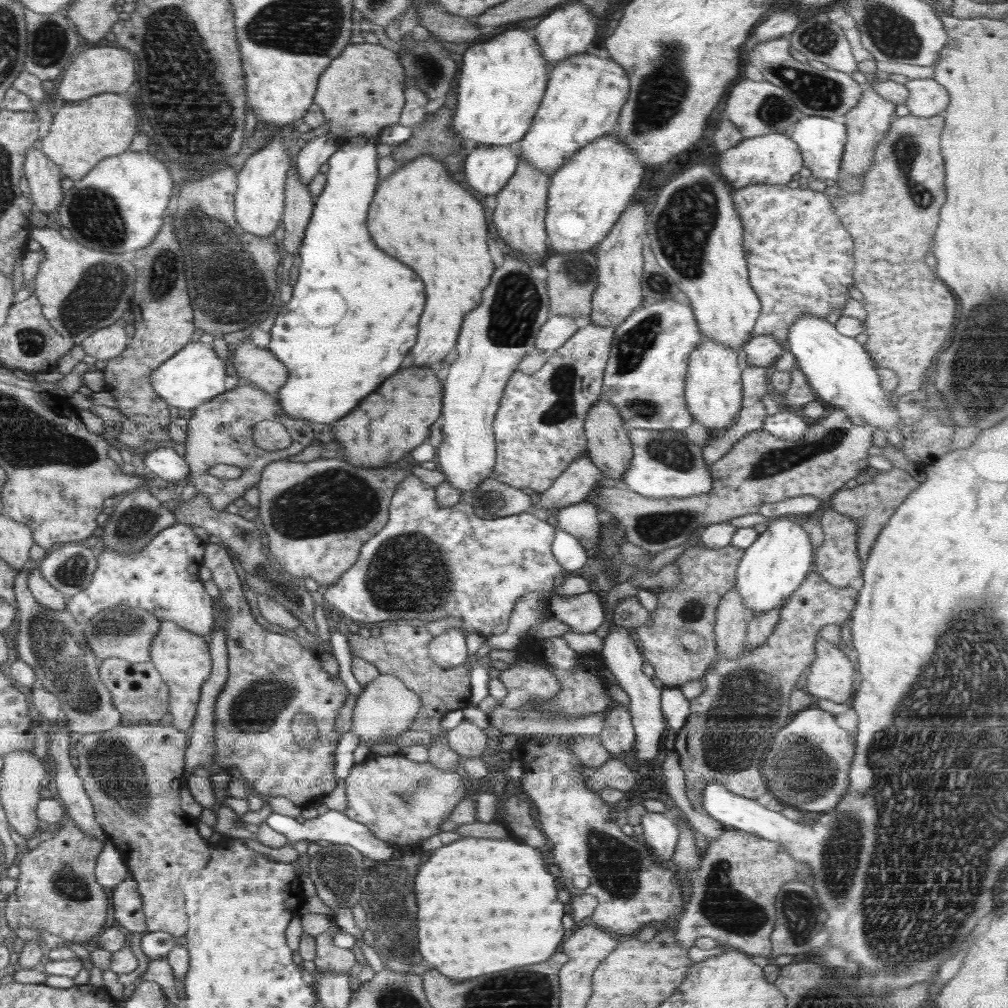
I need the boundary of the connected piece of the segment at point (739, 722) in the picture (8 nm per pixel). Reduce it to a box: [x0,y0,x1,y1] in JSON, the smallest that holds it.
[674,571,858,813]

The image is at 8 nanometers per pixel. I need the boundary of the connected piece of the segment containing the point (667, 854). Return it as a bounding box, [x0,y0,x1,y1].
[641,812,680,864]

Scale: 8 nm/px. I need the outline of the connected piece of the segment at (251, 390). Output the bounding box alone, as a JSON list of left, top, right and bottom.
[184,384,314,511]

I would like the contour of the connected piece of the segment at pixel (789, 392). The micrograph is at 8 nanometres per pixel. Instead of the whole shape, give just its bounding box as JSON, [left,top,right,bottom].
[774,366,820,413]

